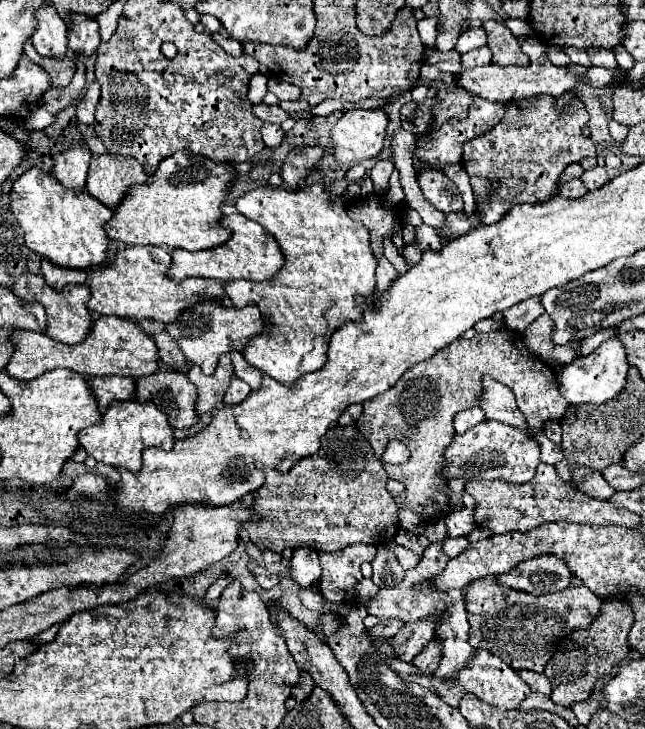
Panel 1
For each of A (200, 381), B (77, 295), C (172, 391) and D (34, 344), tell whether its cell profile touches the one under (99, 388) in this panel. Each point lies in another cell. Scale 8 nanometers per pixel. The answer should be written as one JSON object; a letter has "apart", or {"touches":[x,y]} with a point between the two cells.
{"A":"apart","B":"apart","C":{"touches":[136,388]},"D":{"touches":[114,375]}}

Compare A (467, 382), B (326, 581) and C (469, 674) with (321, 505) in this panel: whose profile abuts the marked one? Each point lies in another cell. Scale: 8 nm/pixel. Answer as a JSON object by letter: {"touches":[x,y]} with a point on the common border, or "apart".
{"A":{"touches":[367,441]},"B":{"touches":[348,545]},"C":"apart"}

